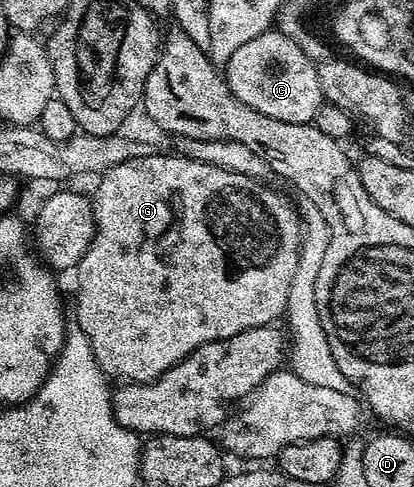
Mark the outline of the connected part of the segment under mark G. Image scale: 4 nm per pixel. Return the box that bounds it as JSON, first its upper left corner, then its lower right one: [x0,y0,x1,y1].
[74,154,303,384]

